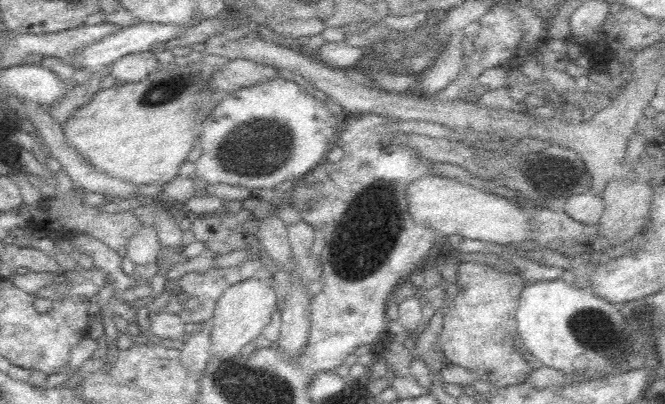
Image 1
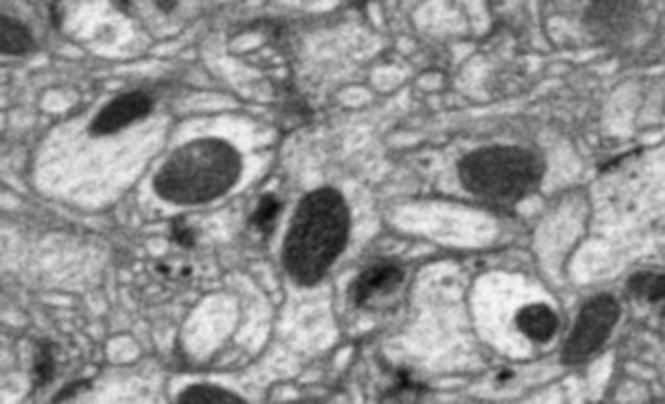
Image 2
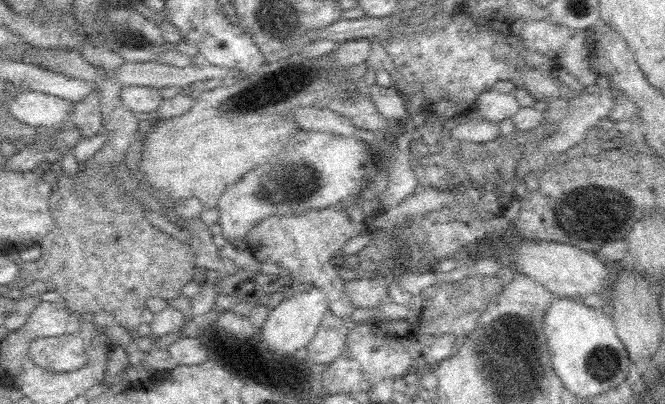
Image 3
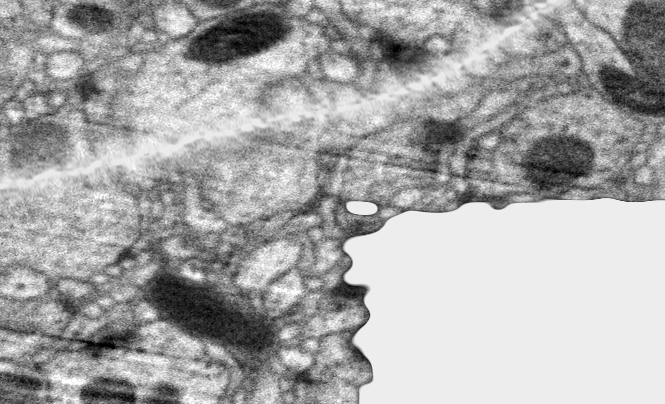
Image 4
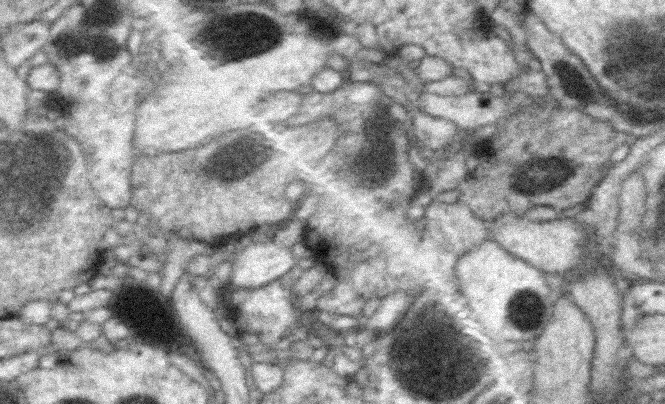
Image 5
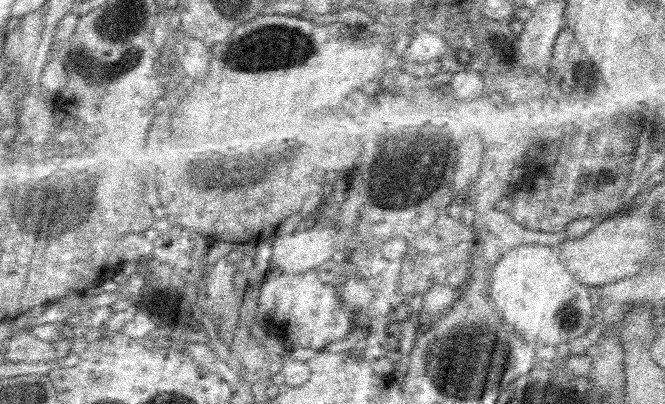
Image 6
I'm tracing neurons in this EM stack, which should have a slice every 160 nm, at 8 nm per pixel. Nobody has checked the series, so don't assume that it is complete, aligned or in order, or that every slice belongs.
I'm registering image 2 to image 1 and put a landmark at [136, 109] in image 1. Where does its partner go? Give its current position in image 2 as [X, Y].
[77, 141]

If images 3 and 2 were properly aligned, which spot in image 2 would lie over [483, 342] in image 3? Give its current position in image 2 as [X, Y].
[407, 312]

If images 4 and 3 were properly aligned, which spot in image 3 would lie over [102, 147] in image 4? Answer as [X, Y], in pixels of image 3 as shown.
[156, 180]

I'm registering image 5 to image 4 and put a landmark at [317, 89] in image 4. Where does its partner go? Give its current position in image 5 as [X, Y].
[300, 90]

